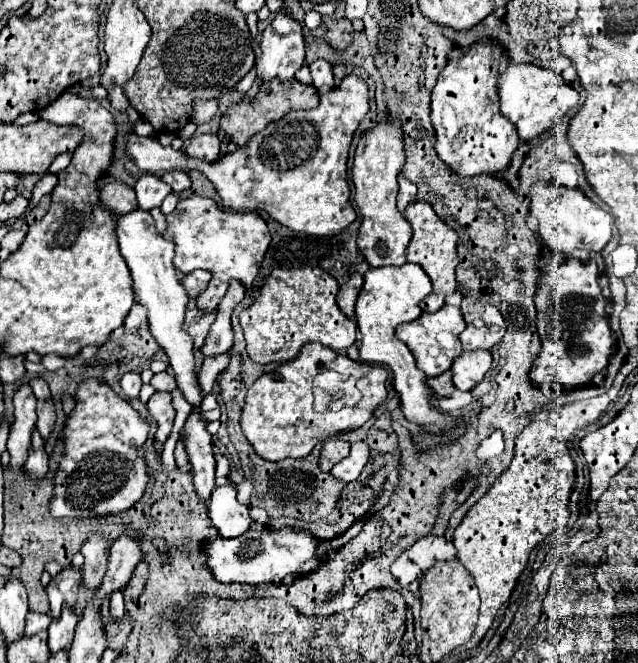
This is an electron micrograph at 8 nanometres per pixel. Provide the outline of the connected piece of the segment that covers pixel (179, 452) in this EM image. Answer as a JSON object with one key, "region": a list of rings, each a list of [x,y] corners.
{"region":[[[177,441],[177,447],[175,447],[175,461],[177,461],[177,467],[181,471],[189,471],[191,465],[189,465],[189,459],[187,459],[187,453],[185,453],[185,447],[181,441]]]}

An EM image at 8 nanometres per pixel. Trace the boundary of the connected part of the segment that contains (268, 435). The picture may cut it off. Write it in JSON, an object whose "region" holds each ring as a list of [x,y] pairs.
{"region":[[[307,343],[301,347],[299,355],[293,361],[279,365],[271,373],[261,375],[249,387],[241,415],[241,429],[259,457],[267,461],[281,461],[285,457],[301,459],[309,455],[317,443],[367,423],[373,417],[375,409],[387,399],[385,381],[387,381],[387,371],[381,365],[353,361],[345,355],[325,349],[323,345]]]}

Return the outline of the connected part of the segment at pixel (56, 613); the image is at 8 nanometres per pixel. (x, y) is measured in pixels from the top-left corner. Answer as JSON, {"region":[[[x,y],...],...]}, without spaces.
{"region":[[[73,567],[63,569],[61,573],[57,573],[51,579],[51,583],[47,585],[47,595],[49,595],[53,619],[59,619],[61,617],[61,609],[65,605],[71,607],[71,609],[75,609],[79,583],[81,583],[81,575]]]}

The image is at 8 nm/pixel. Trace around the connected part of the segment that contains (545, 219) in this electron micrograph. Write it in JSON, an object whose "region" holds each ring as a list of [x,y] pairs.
{"region":[[[537,181],[531,187],[529,213],[539,221],[539,235],[557,253],[567,253],[581,261],[589,261],[591,251],[601,251],[611,239],[613,217],[597,207],[579,187],[559,187],[555,183]]]}

